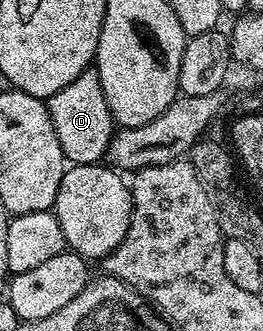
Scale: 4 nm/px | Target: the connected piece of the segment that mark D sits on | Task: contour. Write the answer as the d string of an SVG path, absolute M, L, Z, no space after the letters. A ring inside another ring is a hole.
M93 68L81 72L73 84L65 84L61 92L46 99L47 111L53 120L61 152L68 163L76 166L94 166L107 156L113 133L113 119L109 104L105 104L105 92L101 92L99 73Z

